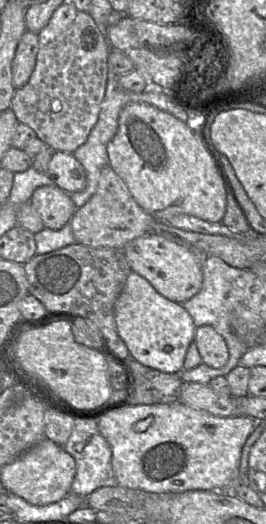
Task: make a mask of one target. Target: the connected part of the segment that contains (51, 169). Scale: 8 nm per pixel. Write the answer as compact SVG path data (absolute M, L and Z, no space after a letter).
M53 152L46 174L68 194L82 191L87 185L86 171L71 153Z

